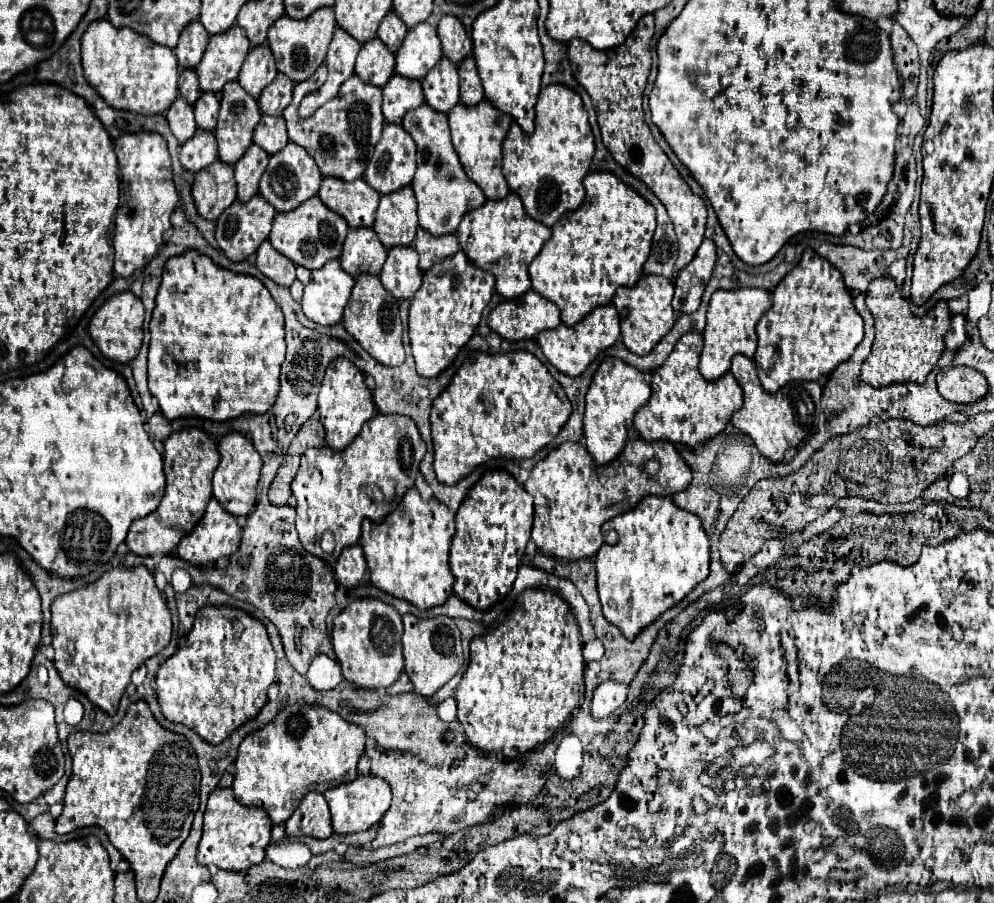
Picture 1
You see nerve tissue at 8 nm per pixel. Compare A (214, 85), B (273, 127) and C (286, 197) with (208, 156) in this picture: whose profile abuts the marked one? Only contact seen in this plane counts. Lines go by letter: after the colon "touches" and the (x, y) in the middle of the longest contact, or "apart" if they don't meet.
A: apart
B: apart
C: apart

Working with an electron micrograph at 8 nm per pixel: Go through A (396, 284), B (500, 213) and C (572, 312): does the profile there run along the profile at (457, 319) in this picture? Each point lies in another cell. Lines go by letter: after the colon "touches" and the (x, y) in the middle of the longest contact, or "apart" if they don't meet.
A: touches (419, 286)
B: touches (480, 268)
C: apart

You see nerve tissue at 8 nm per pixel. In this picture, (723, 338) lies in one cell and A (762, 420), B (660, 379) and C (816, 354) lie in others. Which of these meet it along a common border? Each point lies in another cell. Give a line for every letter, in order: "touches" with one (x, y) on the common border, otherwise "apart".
A: touches (738, 353)
B: touches (699, 364)
C: touches (757, 324)

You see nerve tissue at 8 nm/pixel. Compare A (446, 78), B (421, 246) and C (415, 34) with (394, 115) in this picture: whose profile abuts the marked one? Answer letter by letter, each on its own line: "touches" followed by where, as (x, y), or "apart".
A: touches (422, 91)
B: apart
C: touches (407, 77)

